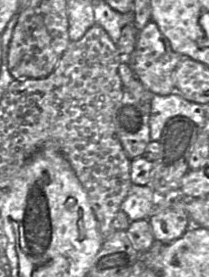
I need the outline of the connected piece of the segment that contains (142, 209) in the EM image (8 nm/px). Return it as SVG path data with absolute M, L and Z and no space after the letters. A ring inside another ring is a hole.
M132 184L120 208L126 213L131 223L149 219L156 205L158 205L158 196L151 186Z

